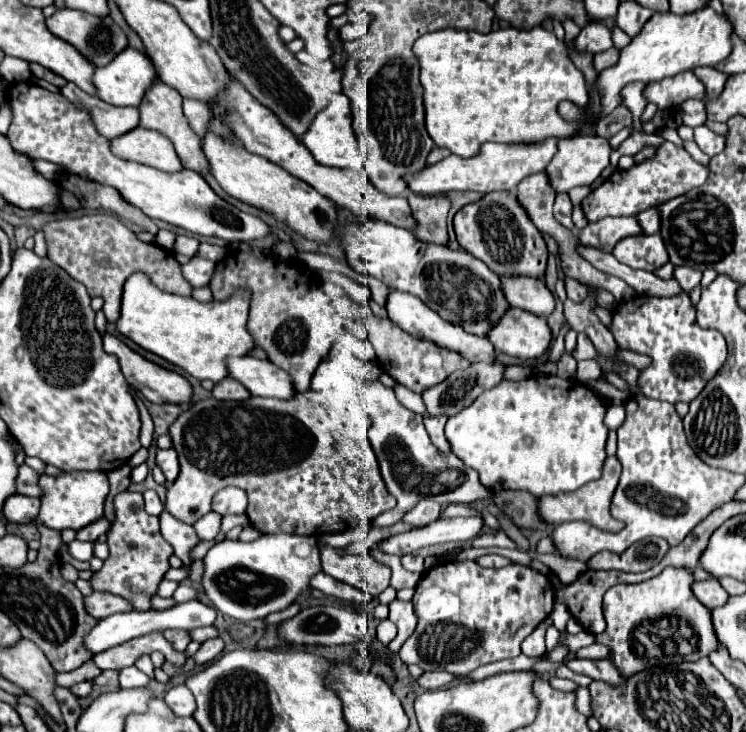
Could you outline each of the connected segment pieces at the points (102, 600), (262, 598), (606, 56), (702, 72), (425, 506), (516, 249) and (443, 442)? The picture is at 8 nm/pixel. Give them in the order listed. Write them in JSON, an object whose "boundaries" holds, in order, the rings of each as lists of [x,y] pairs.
{"boundaries":[[[[94,592],[84,598],[84,604],[86,604],[86,610],[98,620],[102,620],[114,612],[134,610],[134,606],[126,598],[122,598],[118,594],[110,594],[110,592]]],[[[260,536],[252,542],[222,540],[204,556],[202,590],[224,614],[250,622],[272,612],[286,610],[304,590],[314,574],[322,570],[320,550],[314,536]]],[[[610,48],[610,50],[606,50],[606,52],[602,52],[602,54],[596,54],[594,56],[594,70],[596,72],[600,72],[604,66],[610,66],[614,60],[618,58],[618,48]]],[[[696,68],[694,74],[702,80],[702,84],[706,86],[708,96],[718,96],[718,92],[724,88],[728,74],[720,72],[716,68]]],[[[420,500],[418,506],[414,506],[412,510],[408,510],[402,516],[402,522],[412,524],[412,526],[422,526],[422,524],[430,524],[438,516],[440,516],[440,504],[438,502]]],[[[492,192],[482,200],[464,206],[454,216],[458,244],[482,260],[498,276],[544,278],[548,248],[526,210],[514,198],[514,192]]],[[[440,416],[440,418],[426,418],[424,424],[426,424],[426,430],[432,438],[432,442],[442,450],[442,452],[450,452],[450,446],[448,446],[448,440],[444,436],[444,424],[446,424],[446,416]]]]}

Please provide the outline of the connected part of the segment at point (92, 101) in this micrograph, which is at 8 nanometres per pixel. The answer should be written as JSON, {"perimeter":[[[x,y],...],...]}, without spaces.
{"perimeter":[[[70,82],[64,88],[60,88],[60,94],[66,96],[76,108],[88,110],[96,130],[106,138],[120,136],[122,132],[128,132],[130,128],[138,126],[138,108],[134,106],[106,104],[104,100],[82,92],[76,84]]]}

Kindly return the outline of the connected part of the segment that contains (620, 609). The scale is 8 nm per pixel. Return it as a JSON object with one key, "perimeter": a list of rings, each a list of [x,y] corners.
{"perimeter":[[[670,566],[670,568],[666,568],[662,574],[650,578],[650,580],[646,580],[646,582],[640,582],[640,584],[618,584],[618,586],[610,588],[610,590],[604,594],[606,630],[600,632],[600,634],[596,634],[594,638],[596,638],[598,644],[608,646],[608,650],[610,650],[610,662],[618,668],[618,672],[620,672],[622,678],[630,678],[630,676],[634,676],[634,674],[638,674],[638,672],[642,672],[642,670],[646,670],[646,668],[658,666],[658,664],[674,664],[674,662],[684,662],[684,660],[686,660],[686,662],[698,662],[702,656],[708,656],[710,652],[718,650],[718,640],[716,640],[716,636],[714,636],[714,628],[712,628],[712,620],[710,620],[710,610],[704,608],[704,606],[694,598],[692,590],[690,590],[692,582],[694,582],[694,578],[692,578],[692,572],[690,572],[690,570],[678,570],[678,568],[672,568],[672,566]]]}

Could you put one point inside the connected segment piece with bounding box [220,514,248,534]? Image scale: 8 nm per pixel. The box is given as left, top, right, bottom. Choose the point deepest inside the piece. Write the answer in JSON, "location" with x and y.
{"location":[228,522]}

